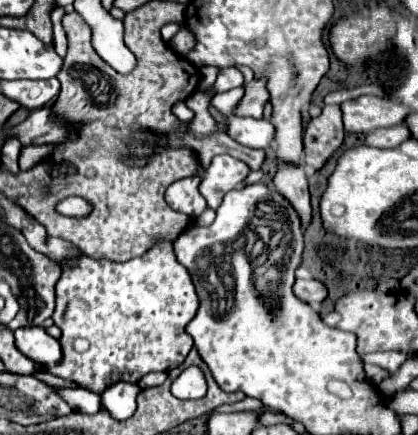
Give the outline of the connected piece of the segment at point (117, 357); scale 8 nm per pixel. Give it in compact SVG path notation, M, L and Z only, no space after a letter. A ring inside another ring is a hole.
M156 239L142 257L130 259L128 263L94 259L82 253L74 259L60 261L60 267L62 275L56 283L56 309L52 319L62 331L62 337L58 339L62 347L62 359L58 363L42 365L44 371L102 395L108 387L120 381L138 383L146 373L168 373L186 359L194 343L186 335L184 327L196 315L198 297L186 267L182 267L172 253L172 241Z

